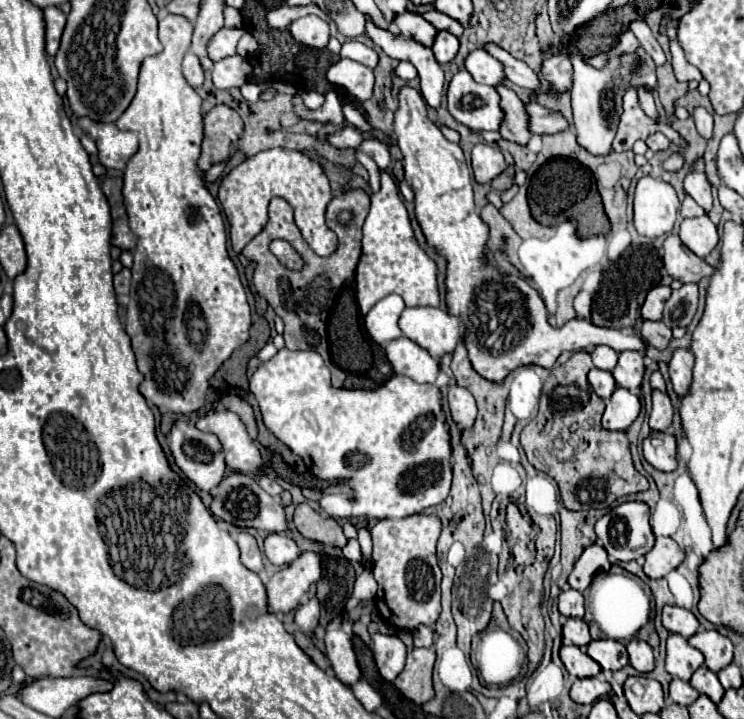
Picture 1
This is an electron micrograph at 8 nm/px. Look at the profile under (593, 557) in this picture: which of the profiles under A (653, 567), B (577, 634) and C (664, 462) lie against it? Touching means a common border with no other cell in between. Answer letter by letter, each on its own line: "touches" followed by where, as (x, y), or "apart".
A: apart
B: apart
C: apart

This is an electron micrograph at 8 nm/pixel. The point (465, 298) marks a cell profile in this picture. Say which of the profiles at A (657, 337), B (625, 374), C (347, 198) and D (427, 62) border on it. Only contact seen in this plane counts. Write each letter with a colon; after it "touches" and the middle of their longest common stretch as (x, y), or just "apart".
A: touches (640, 334)
B: touches (631, 349)
C: apart
D: touches (422, 97)

